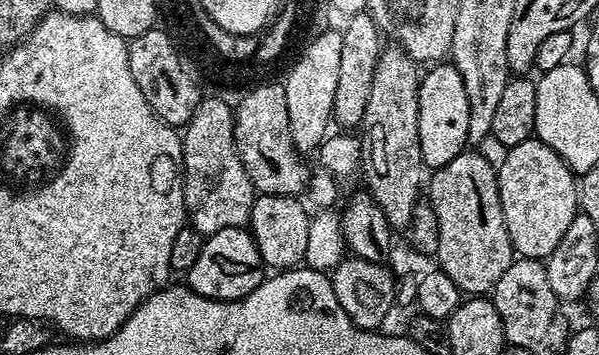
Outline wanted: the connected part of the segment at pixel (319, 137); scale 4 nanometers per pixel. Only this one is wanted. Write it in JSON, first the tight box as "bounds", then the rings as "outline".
{"bounds":[285,29,341,157],"outline":[[[323,29],[319,44],[304,55],[303,63],[286,79],[285,105],[289,105],[289,133],[293,133],[293,145],[299,154],[307,157],[318,152],[329,134],[335,113],[337,97],[337,72],[341,70],[341,34],[338,30]]]}

